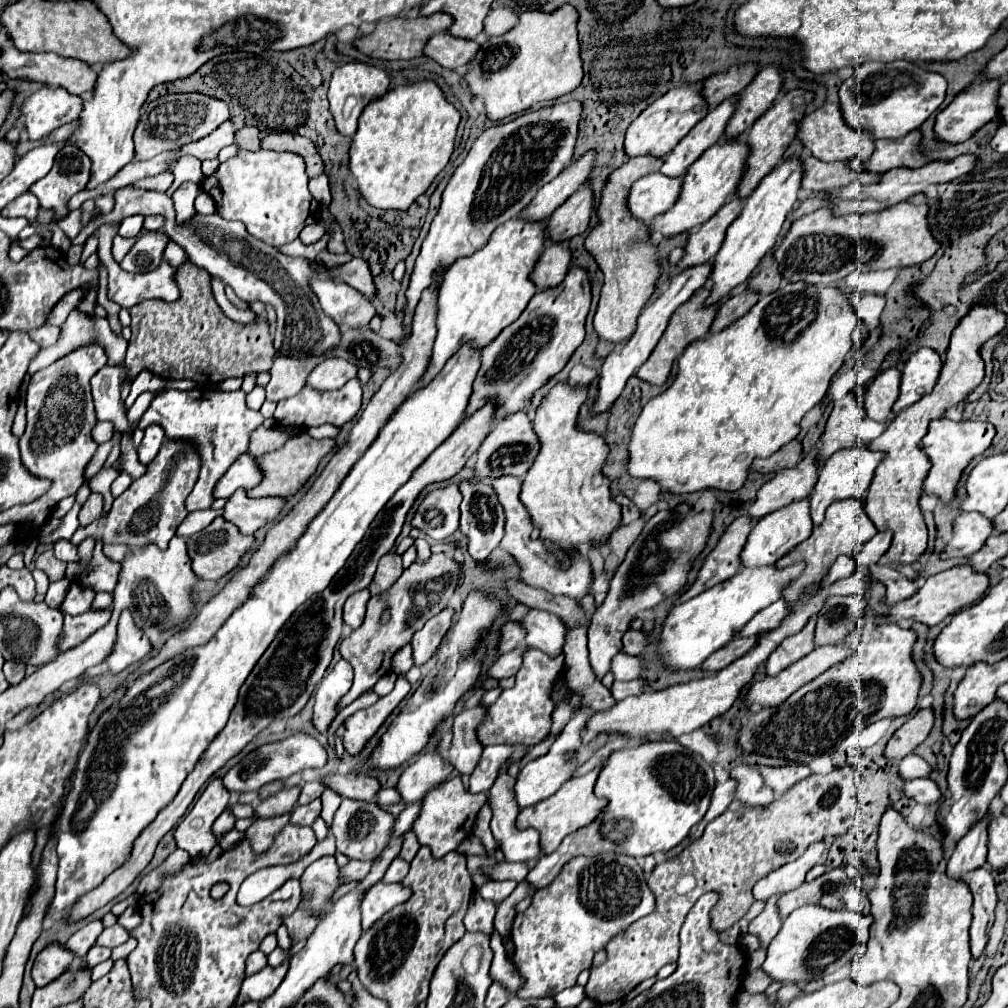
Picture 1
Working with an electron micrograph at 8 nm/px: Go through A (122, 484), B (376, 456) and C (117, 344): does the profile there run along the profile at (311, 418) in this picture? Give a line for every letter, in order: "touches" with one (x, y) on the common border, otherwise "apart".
A: apart
B: apart
C: apart

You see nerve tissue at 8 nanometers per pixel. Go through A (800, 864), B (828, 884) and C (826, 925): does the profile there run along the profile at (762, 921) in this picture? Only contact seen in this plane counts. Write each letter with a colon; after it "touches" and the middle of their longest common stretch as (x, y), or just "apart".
A: touches (773, 896)
B: touches (778, 907)
C: touches (776, 934)

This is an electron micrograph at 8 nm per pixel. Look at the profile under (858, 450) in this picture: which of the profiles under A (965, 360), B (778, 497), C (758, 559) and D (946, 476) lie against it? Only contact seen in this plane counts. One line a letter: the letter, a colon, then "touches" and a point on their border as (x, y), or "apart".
A: touches (881, 461)
B: touches (816, 481)
C: touches (809, 512)
D: apart

